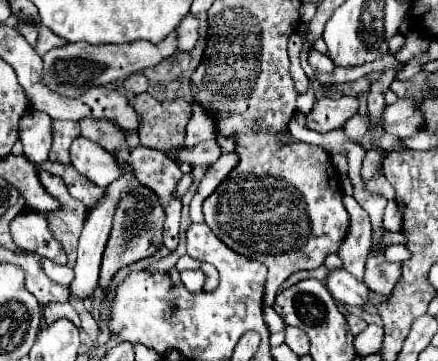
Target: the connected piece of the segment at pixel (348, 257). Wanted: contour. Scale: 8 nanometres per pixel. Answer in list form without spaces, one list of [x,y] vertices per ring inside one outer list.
[[[352,195],[344,197],[344,207],[350,213],[350,229],[348,235],[338,251],[340,259],[344,261],[344,269],[350,271],[356,279],[364,277],[364,263],[370,253],[372,245],[372,227],[368,213],[356,203]]]

